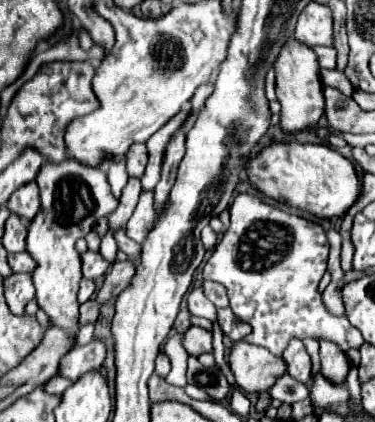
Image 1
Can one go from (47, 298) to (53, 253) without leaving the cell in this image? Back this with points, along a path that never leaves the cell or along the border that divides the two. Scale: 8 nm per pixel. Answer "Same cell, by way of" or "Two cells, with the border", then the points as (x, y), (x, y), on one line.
Same cell, by way of (54, 278)

